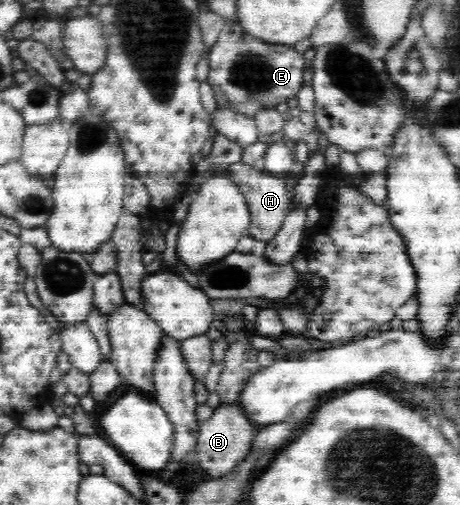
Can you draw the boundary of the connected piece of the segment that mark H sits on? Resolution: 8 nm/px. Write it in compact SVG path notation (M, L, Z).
M240 162L227 166L226 169L220 168L218 172L212 172L211 176L214 176L214 173L222 173L225 178L230 178L242 190L251 215L251 224L246 234L254 240L264 242L272 240L282 228L286 216L294 208L292 203L294 192L286 186L285 175L274 175L263 171L260 166L251 167Z

